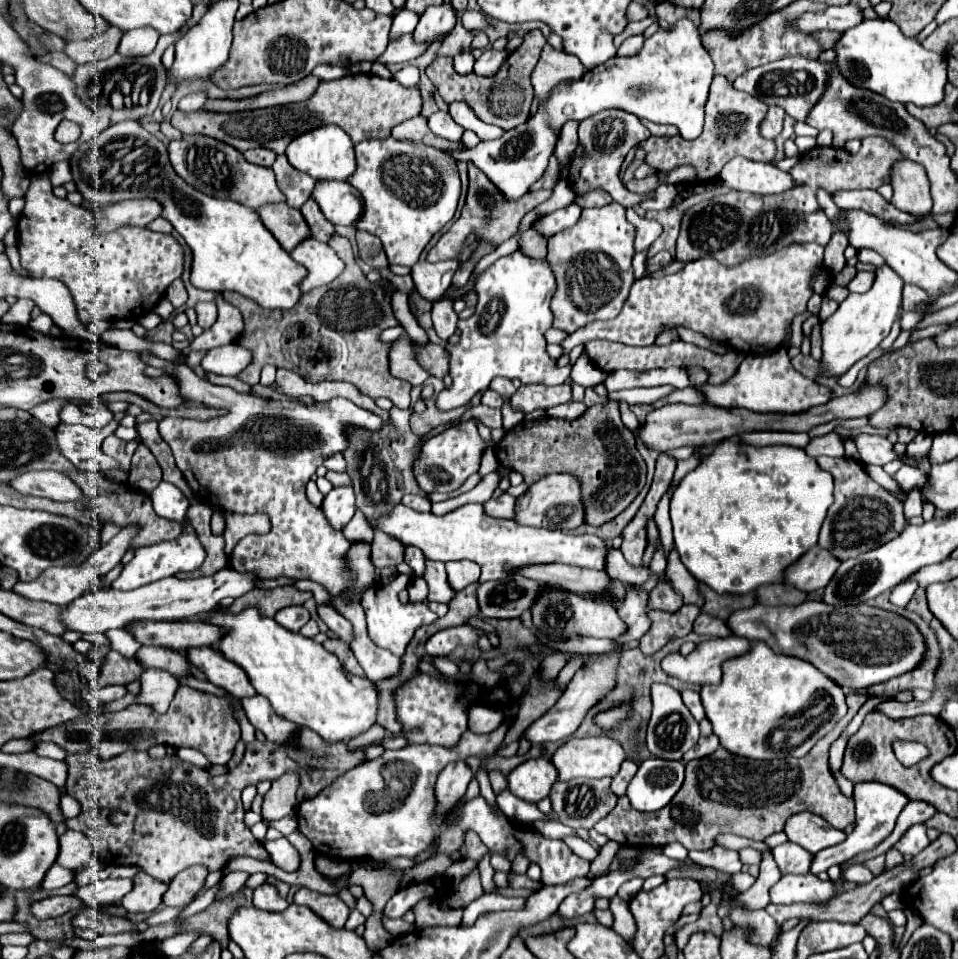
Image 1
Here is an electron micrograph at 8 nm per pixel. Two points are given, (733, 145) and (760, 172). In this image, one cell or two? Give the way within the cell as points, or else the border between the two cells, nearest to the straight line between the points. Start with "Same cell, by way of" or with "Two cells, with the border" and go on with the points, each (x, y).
Two cells, with the border (717, 182), (719, 180), (720, 171), (724, 168), (724, 165), (734, 157), (742, 156), (747, 157), (752, 161), (772, 162)

